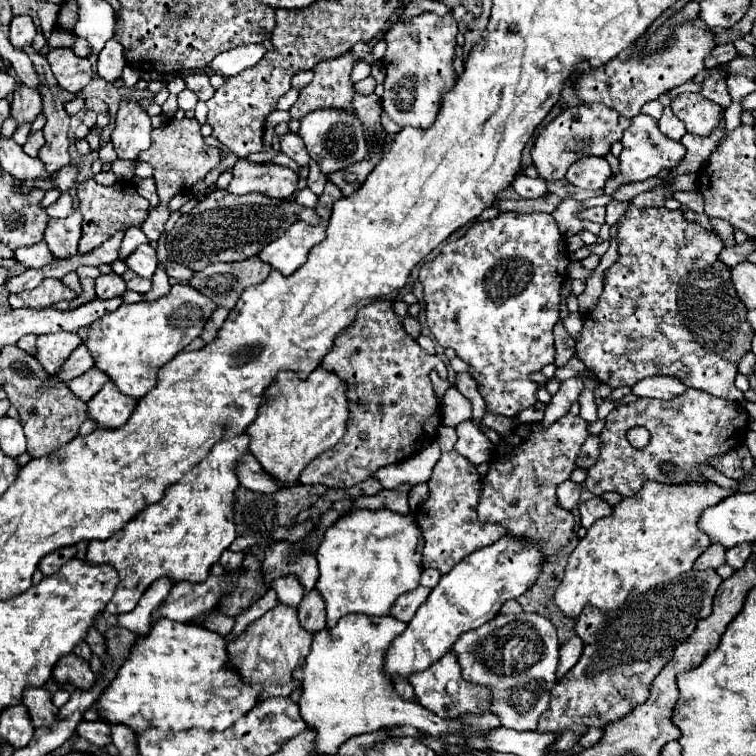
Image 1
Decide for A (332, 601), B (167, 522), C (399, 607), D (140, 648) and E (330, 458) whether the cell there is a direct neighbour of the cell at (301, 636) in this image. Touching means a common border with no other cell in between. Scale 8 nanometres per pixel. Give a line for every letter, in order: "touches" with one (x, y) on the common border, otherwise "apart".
A: apart
B: apart
C: apart
D: touches (227, 663)
E: apart

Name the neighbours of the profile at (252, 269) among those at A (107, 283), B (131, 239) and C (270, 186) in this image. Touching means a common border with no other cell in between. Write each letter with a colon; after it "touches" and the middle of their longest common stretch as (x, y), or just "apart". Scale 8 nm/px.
A: apart
B: apart
C: apart

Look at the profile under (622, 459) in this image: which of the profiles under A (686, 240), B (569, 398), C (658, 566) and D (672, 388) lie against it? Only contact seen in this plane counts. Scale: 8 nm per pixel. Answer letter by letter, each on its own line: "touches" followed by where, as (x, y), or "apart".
A: touches (715, 396)
B: apart
C: touches (663, 483)
D: touches (663, 399)

